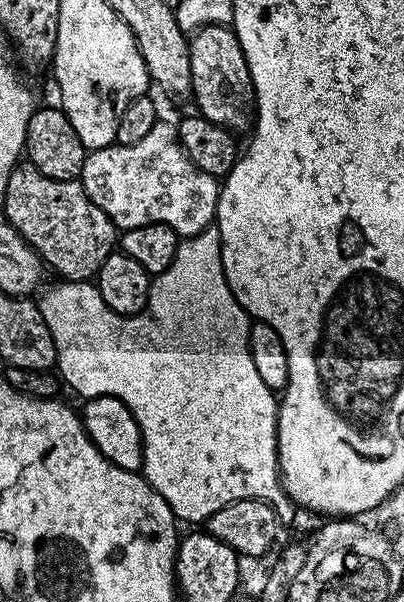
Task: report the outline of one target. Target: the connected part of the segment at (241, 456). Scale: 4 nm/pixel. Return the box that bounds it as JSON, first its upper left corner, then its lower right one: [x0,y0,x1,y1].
[36,226,296,526]

